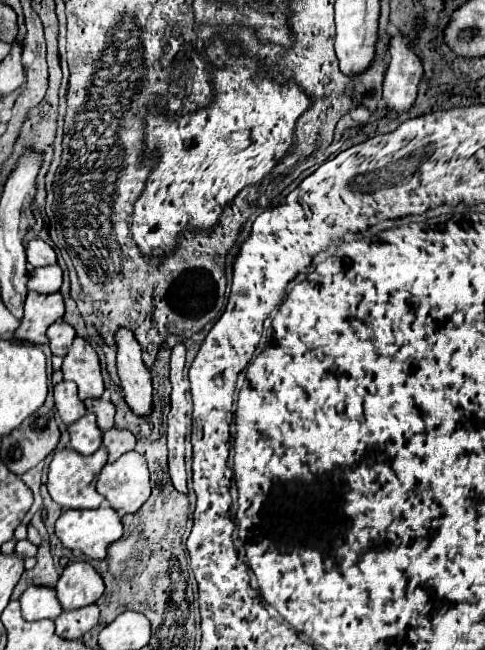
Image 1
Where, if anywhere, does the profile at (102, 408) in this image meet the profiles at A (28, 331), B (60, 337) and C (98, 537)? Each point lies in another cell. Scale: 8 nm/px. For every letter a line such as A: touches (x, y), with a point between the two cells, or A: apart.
A: apart
B: apart
C: apart

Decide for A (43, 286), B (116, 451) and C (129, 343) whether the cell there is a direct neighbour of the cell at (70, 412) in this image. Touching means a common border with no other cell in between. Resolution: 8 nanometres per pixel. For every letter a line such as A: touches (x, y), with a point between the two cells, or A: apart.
A: apart
B: apart
C: apart

